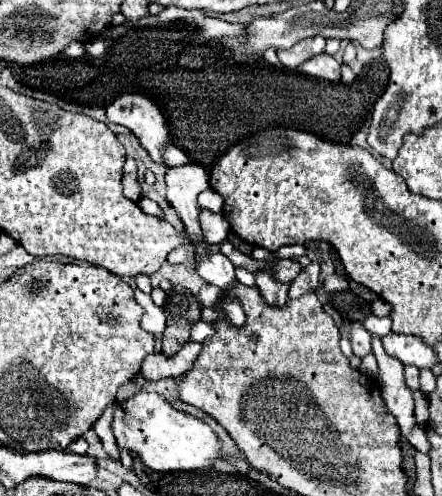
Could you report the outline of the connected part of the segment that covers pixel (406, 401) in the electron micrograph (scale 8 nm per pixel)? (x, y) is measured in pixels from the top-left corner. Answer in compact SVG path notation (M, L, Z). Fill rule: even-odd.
M371 337L371 343L375 349L375 357L379 357L377 383L381 397L385 399L387 411L397 419L401 435L405 437L415 427L415 417L413 417L415 401L403 379L403 365L395 357L383 351L379 337Z

